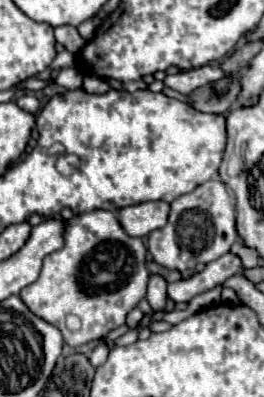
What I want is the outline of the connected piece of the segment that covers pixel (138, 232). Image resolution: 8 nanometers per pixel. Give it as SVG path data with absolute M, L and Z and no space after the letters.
M142 202L136 206L122 208L118 212L118 222L130 236L142 238L166 226L168 210L170 210L168 202Z

